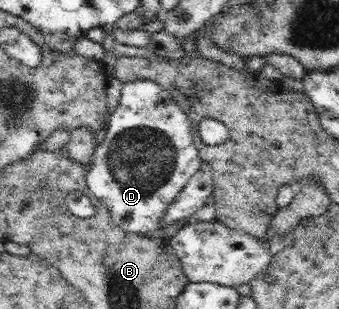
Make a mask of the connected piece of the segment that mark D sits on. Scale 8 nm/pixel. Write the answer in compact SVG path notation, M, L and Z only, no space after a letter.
M131 80L121 88L117 108L107 118L107 131L100 135L89 174L87 187L91 194L111 213L115 224L127 234L153 232L163 228L165 210L175 201L190 179L202 166L197 146L194 145L192 124L180 104L159 83L152 80Z

